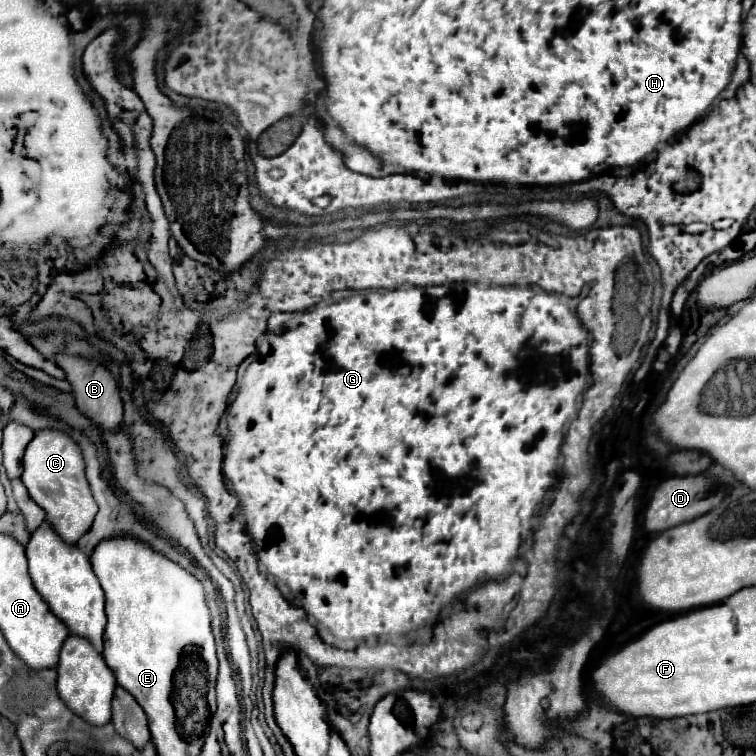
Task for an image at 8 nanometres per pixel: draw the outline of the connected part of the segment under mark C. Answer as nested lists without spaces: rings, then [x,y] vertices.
[[[56,429],[36,431],[24,455],[22,483],[30,497],[46,511],[46,521],[60,533],[62,541],[76,543],[84,531],[90,529],[96,515],[96,501],[90,493],[90,485],[84,475],[84,459],[80,447],[64,433]]]

